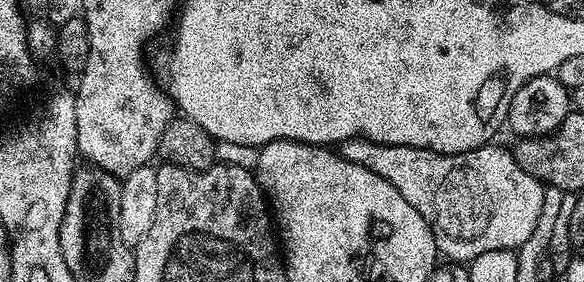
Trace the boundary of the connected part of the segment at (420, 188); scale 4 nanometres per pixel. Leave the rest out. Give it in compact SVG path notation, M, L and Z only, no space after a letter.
M367 138L342 143L345 160L361 164L389 180L421 216L435 237L435 249L455 264L468 264L485 252L517 251L537 225L544 185L521 164L510 149L488 144L460 154L438 154L412 146L381 144Z

